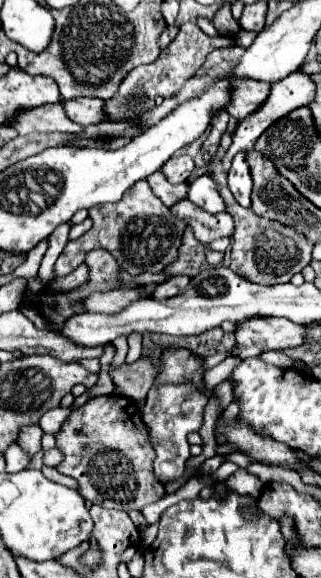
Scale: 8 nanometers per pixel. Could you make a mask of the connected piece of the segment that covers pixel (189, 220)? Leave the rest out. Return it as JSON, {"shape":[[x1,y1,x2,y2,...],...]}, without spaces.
{"shape":[[188,198,176,202,174,206,170,206,170,210,172,210,172,216,176,216,178,220,184,220,186,226,192,228,194,236,204,244,222,236,232,236,234,232,234,220,232,216,228,216,228,212,208,214,206,210,192,204]]}

